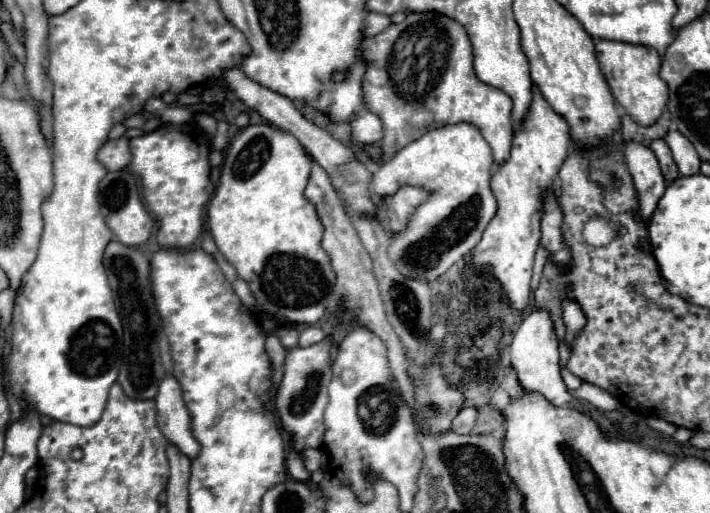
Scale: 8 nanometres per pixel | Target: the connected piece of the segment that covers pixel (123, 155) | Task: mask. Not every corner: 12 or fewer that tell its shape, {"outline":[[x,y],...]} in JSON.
{"outline":[[128,138],[106,142],[98,162],[108,172],[128,166]]}

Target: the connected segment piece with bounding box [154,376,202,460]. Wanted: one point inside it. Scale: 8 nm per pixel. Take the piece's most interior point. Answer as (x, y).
(176, 423)

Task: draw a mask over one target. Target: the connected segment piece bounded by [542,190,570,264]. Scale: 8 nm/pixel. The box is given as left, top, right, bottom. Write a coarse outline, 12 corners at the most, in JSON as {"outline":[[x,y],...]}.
{"outline":[[548,192],[542,214],[542,244],[550,260],[570,264],[562,242],[562,212]]}

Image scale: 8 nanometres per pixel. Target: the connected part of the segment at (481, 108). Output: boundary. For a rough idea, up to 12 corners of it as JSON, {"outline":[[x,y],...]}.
{"outline":[[412,12],[366,38],[384,158],[476,124],[508,158],[512,100],[478,80],[464,26]]}

